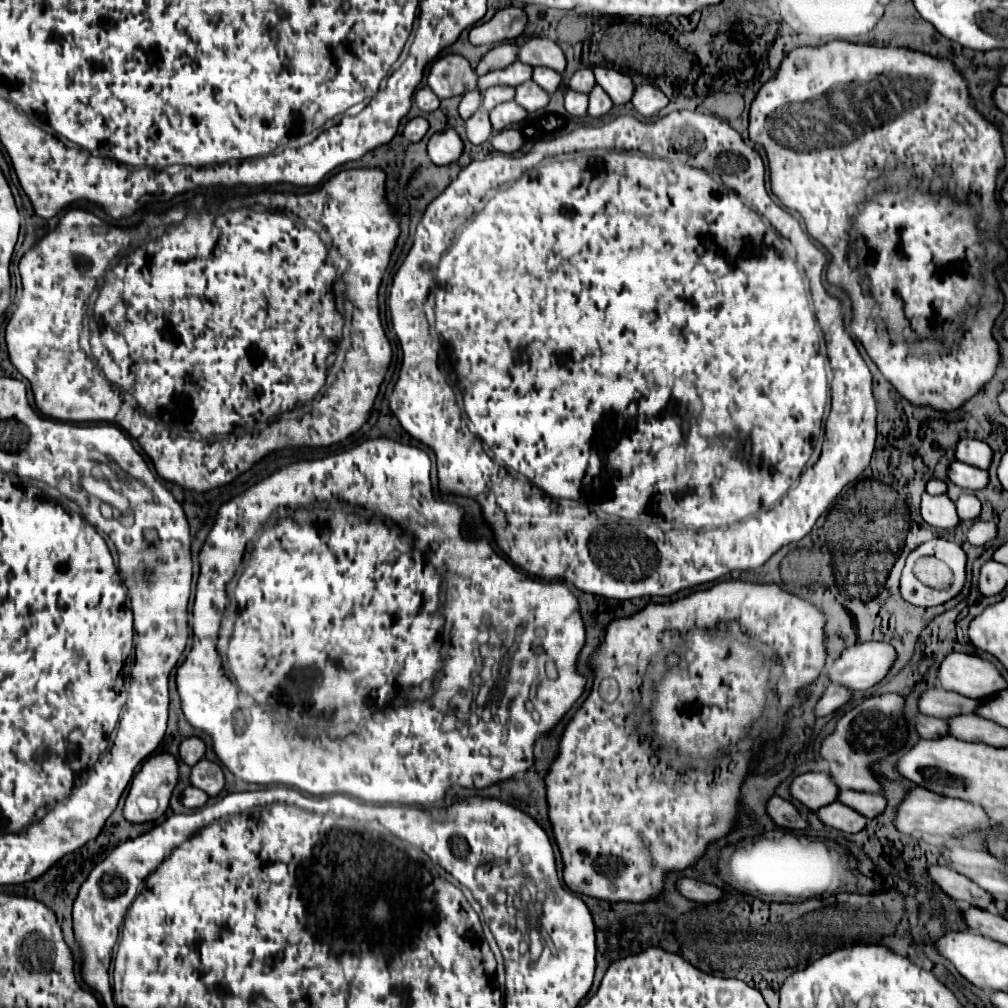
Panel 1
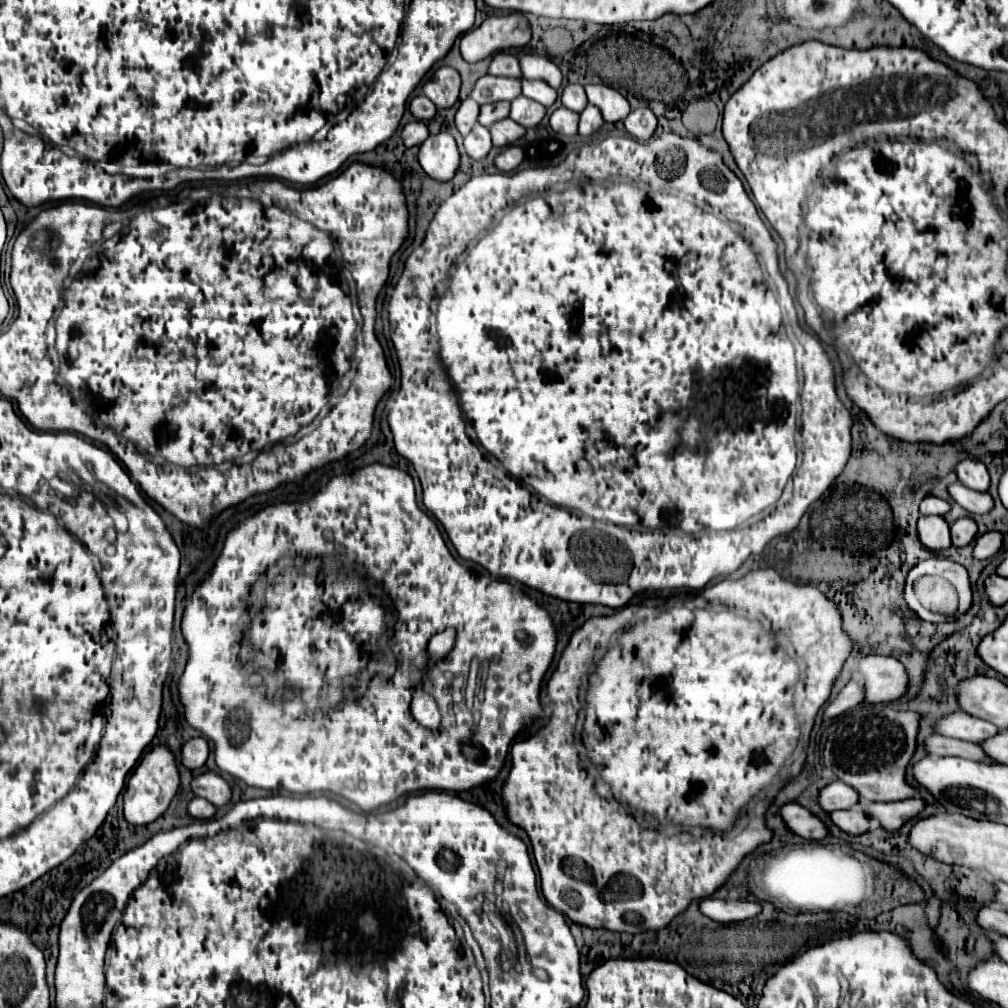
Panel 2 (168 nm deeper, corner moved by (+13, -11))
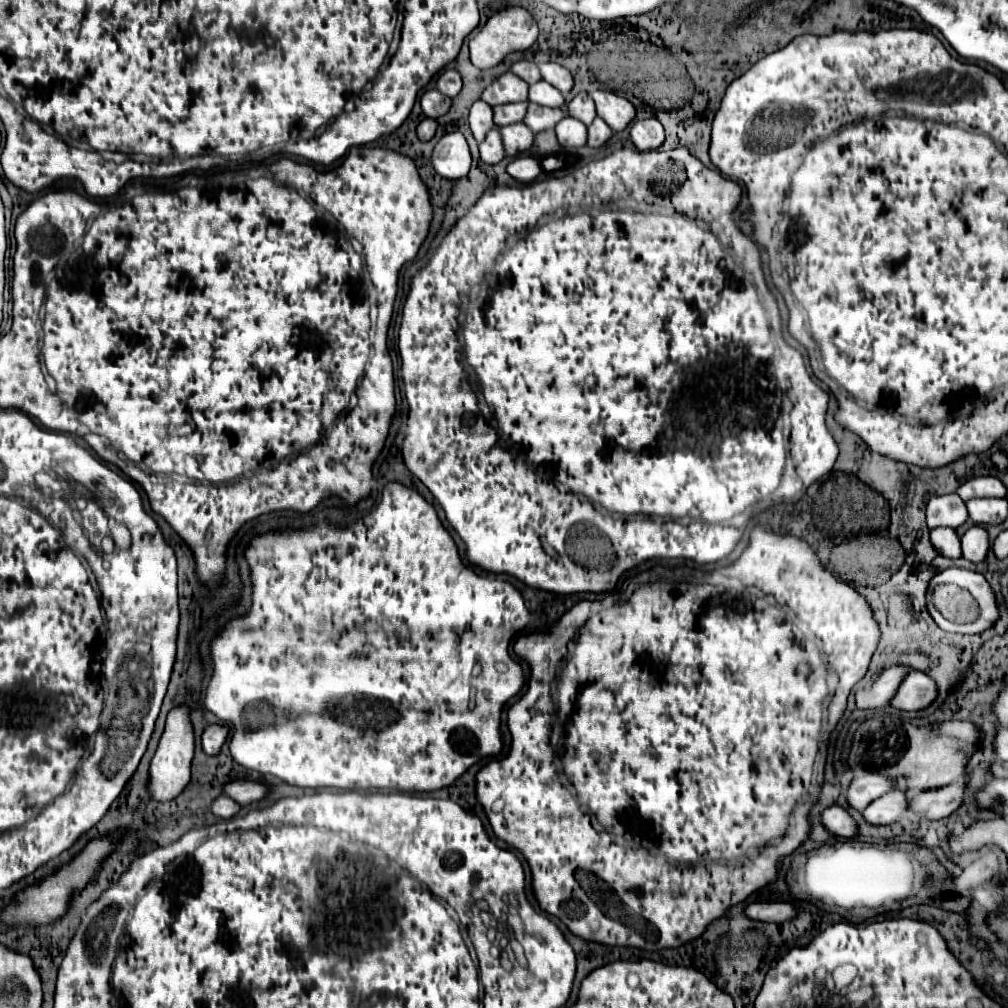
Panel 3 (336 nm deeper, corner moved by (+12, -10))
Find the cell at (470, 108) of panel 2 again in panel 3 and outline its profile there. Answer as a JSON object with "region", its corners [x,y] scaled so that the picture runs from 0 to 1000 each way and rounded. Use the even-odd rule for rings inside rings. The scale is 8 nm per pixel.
{"region":[[[478,99],[470,101],[470,105],[466,109],[466,115],[464,115],[464,121],[466,121],[466,127],[468,127],[470,137],[474,141],[478,141],[482,137],[482,133],[492,127],[488,105],[482,103],[482,101],[478,101]]]}

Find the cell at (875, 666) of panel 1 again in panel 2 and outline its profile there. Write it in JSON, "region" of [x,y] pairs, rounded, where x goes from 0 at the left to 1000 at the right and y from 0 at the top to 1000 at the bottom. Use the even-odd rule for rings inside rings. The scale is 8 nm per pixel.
{"region":[[[860,650],[850,658],[856,689],[860,697],[880,697],[898,688],[900,670],[888,652]]]}

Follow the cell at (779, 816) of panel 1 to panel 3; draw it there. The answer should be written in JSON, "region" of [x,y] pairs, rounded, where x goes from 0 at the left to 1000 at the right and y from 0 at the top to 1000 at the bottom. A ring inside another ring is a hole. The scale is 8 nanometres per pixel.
{"region":[[[825,800],[825,802],[817,804],[815,815],[817,815],[819,823],[823,823],[825,827],[835,829],[835,831],[847,831],[851,825],[849,813],[833,800]]]}

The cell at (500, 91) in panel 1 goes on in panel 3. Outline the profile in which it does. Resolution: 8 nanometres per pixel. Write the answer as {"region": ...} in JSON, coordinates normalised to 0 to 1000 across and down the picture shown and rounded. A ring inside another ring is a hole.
{"region":[[[514,101],[514,103],[498,103],[498,105],[490,105],[490,117],[494,125],[502,125],[502,123],[512,123],[518,121],[524,109],[524,101]]]}

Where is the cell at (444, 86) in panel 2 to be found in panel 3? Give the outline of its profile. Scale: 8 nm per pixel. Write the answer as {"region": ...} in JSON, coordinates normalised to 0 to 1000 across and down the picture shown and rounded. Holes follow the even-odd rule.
{"region":[[[444,67],[444,69],[437,71],[437,75],[433,77],[433,87],[435,87],[438,93],[450,97],[450,95],[458,89],[458,77],[456,77],[456,73],[454,73],[452,69]]]}

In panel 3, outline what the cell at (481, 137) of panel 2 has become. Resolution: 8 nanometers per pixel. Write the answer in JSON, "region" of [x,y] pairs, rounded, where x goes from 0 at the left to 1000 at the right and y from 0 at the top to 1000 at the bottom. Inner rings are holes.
{"region":[[[488,129],[480,141],[476,141],[476,157],[482,163],[494,163],[502,157],[500,145],[498,145],[498,135],[494,129]]]}

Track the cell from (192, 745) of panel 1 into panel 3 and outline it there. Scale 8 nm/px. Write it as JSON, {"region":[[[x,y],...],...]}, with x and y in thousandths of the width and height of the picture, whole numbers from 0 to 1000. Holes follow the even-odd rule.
{"region":[[[208,718],[202,724],[202,728],[200,728],[200,742],[202,742],[202,746],[208,748],[208,750],[216,748],[220,738],[226,732],[226,726],[228,726],[228,720],[224,720],[224,718]]]}

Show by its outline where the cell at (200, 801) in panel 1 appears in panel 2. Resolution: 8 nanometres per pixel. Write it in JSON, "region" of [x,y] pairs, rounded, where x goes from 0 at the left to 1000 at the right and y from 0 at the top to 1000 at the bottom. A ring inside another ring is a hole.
{"region":[[[197,791],[189,793],[188,799],[186,799],[186,807],[193,813],[207,813],[207,811],[213,809],[213,805],[215,805],[213,801],[209,801],[203,793],[197,793]]]}

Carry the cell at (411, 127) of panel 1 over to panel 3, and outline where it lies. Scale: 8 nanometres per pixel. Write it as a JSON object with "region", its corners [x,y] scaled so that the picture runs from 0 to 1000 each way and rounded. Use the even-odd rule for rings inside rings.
{"region":[[[421,117],[421,119],[415,123],[415,127],[413,127],[415,137],[417,137],[417,139],[427,139],[427,137],[433,133],[433,127],[435,127],[435,121],[433,121],[433,119]]]}

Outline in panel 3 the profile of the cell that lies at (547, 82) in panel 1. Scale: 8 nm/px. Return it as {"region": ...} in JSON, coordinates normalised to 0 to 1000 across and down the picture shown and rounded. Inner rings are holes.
{"region":[[[540,79],[526,85],[526,101],[536,105],[546,105],[546,107],[558,107],[562,103],[560,95]]]}

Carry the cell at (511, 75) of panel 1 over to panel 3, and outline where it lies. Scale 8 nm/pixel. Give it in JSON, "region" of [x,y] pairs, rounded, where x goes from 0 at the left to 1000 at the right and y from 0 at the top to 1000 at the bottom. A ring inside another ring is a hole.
{"region":[[[502,71],[480,89],[478,99],[484,101],[486,105],[506,103],[506,101],[522,101],[524,99],[524,83],[516,75]]]}

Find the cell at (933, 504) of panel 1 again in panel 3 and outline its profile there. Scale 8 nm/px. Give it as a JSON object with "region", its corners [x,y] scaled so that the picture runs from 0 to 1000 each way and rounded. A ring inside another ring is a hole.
{"region":[[[929,524],[923,528],[923,536],[927,540],[927,544],[938,552],[938,554],[952,554],[954,552],[954,544],[952,544],[952,536],[948,532],[946,526],[940,524]]]}

